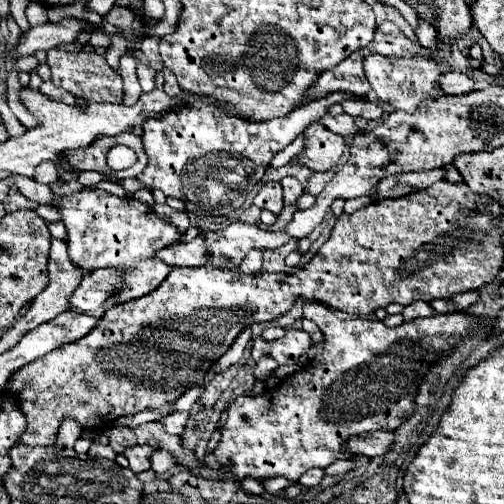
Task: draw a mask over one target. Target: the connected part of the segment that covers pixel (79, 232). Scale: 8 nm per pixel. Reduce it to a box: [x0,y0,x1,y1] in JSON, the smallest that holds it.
[14,175,182,303]

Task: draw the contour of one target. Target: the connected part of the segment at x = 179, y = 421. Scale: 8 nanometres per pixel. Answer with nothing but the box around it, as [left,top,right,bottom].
[160,411,188,435]

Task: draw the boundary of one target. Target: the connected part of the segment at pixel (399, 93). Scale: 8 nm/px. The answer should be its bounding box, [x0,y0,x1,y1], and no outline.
[364,55,444,111]

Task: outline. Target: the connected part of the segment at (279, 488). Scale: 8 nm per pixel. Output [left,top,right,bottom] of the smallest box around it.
[262,477,294,495]

